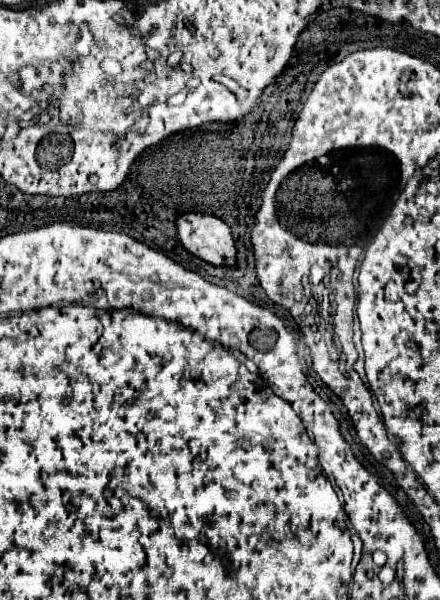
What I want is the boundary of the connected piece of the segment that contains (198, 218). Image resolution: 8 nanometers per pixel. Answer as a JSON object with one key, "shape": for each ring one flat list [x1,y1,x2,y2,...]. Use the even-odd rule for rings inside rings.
{"shape":[[187,212,177,218,179,240,197,258,223,266,235,266,235,242,229,226,213,214]]}

